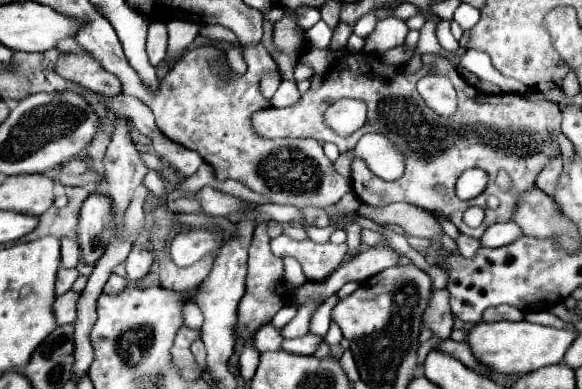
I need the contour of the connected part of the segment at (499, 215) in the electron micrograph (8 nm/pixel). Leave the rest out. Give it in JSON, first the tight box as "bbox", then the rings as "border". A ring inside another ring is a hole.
{"bbox":[253,52,561,238],"border":[[[343,52],[323,76],[323,82],[317,90],[307,90],[301,96],[299,104],[291,108],[267,108],[263,112],[253,114],[253,128],[259,132],[259,136],[267,138],[313,138],[317,141],[332,142],[339,146],[341,152],[355,148],[355,144],[365,132],[385,134],[405,156],[405,174],[399,180],[385,182],[367,168],[365,160],[357,158],[353,162],[353,190],[359,200],[367,206],[389,206],[393,202],[407,202],[451,218],[451,222],[465,236],[481,238],[483,224],[479,228],[469,228],[463,222],[463,212],[469,206],[481,206],[485,210],[487,196],[497,196],[501,208],[487,208],[487,228],[495,222],[507,222],[513,218],[515,208],[509,196],[517,196],[519,200],[523,192],[531,190],[543,166],[559,154],[559,142],[553,132],[561,130],[561,106],[553,102],[529,102],[521,94],[485,94],[471,86],[467,80],[463,80],[463,76],[449,60],[433,54],[423,54],[423,62],[435,62],[435,74],[443,74],[453,82],[457,90],[455,116],[437,116],[421,100],[415,84],[421,76],[431,74],[427,68],[409,72],[405,66],[383,64],[381,58],[365,52]],[[341,98],[357,98],[367,104],[367,122],[351,136],[337,136],[329,126],[325,126],[323,120],[329,104]],[[469,168],[487,170],[489,186],[477,198],[463,202],[455,194],[455,182]],[[499,170],[507,170],[513,180],[513,190],[509,190],[509,194],[499,190],[495,184],[495,176]],[[437,184],[443,184],[447,188],[447,196],[441,196],[433,190]]]}

